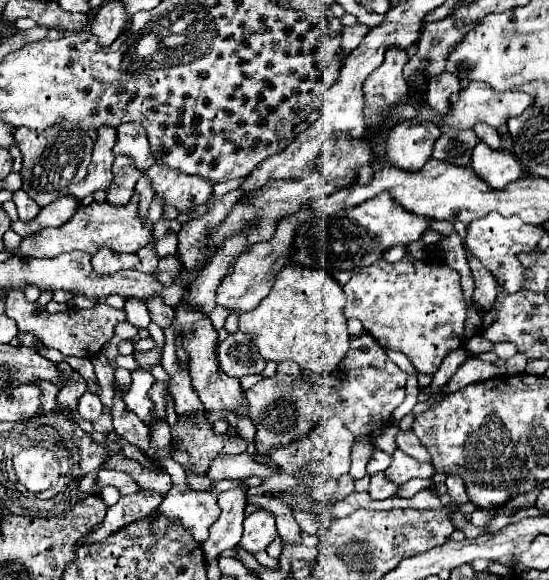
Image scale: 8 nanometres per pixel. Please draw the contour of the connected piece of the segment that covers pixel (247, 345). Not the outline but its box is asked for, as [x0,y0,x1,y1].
[218,332,266,378]

